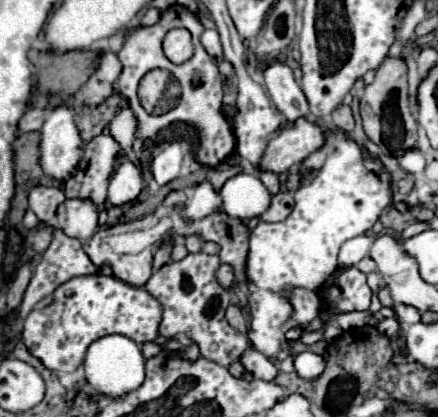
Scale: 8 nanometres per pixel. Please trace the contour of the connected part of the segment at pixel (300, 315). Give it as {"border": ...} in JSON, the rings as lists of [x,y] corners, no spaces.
{"border":[[[296,289],[294,293],[294,315],[292,315],[292,323],[294,325],[308,325],[318,313],[320,313],[320,297],[314,291],[306,291],[306,289]]]}

